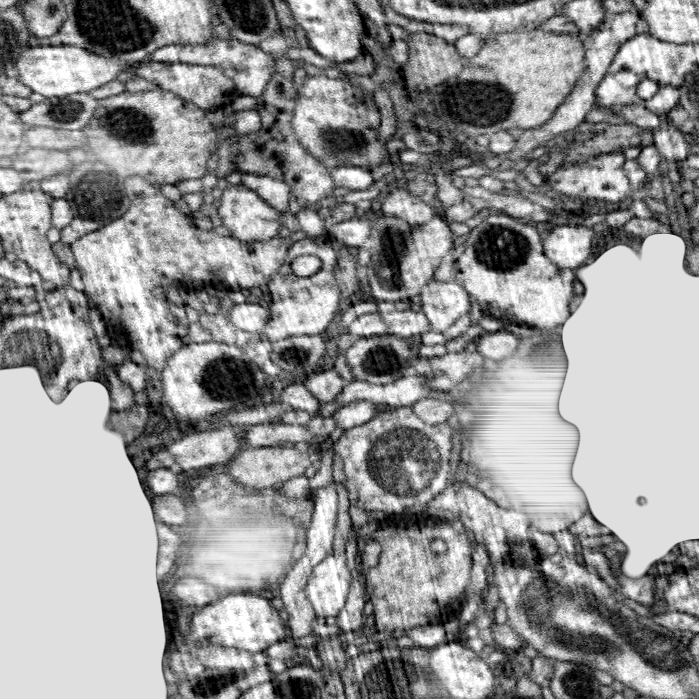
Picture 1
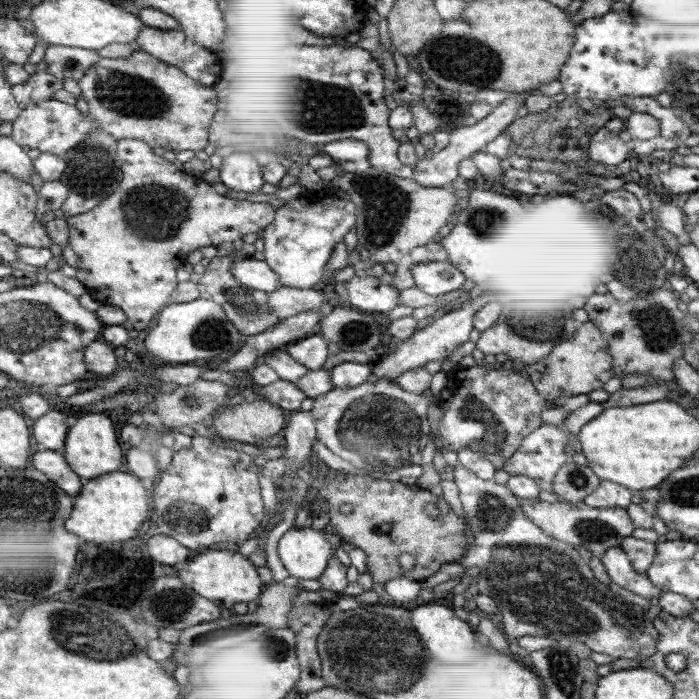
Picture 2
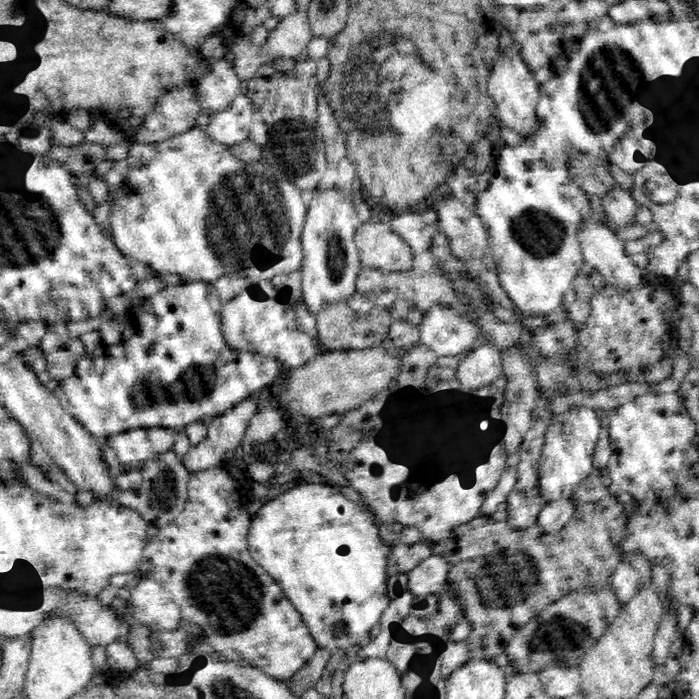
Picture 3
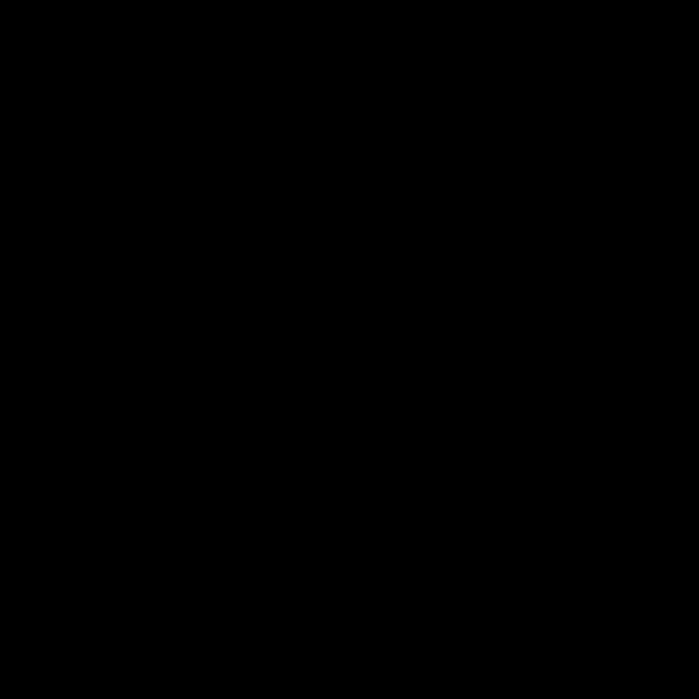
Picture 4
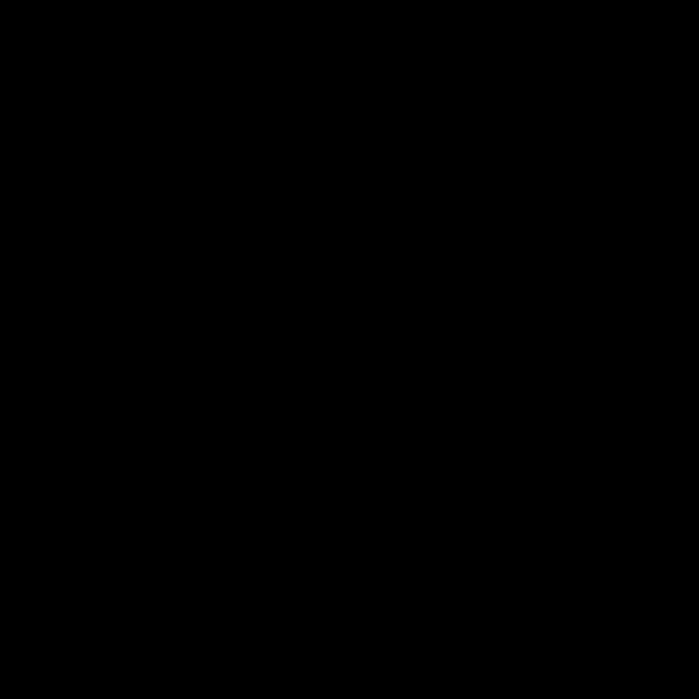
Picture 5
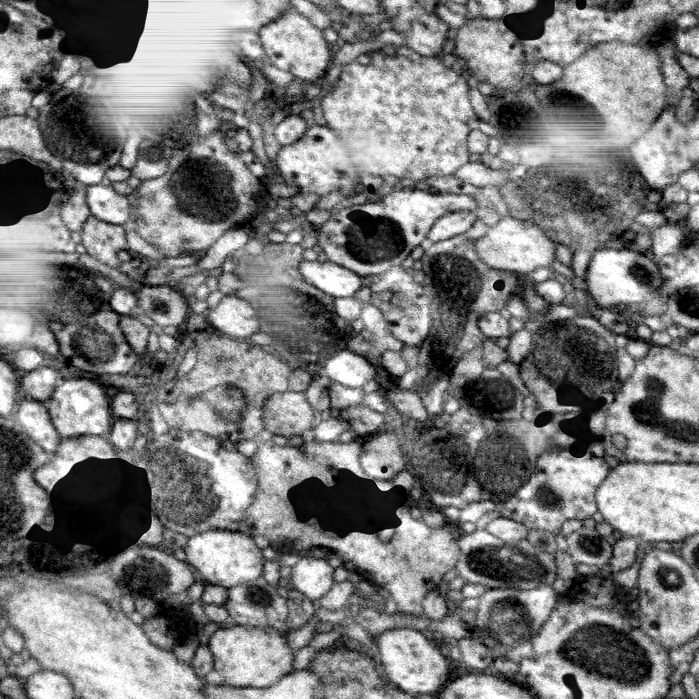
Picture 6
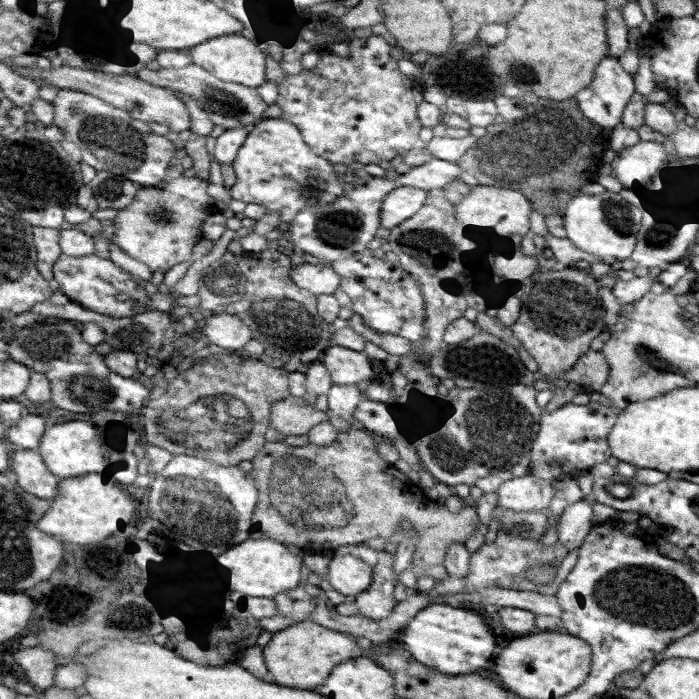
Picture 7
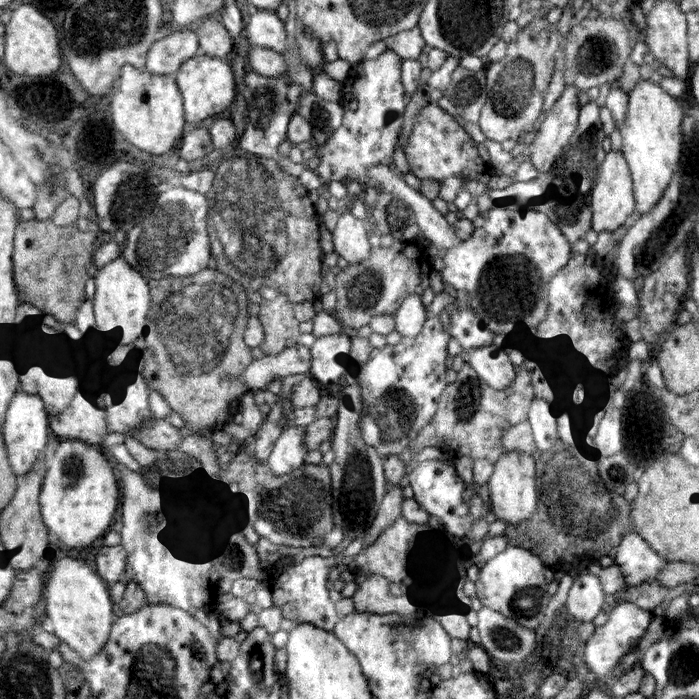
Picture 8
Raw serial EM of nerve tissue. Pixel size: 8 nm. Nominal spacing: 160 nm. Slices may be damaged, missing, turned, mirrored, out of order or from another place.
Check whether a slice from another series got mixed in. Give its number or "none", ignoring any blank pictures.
3

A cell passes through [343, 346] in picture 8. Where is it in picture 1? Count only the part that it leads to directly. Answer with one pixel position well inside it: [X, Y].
[325, 385]

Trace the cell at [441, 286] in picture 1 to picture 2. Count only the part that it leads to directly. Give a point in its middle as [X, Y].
[435, 279]

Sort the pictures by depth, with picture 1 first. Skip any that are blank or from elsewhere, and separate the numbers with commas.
1, 2, 6, 7, 8

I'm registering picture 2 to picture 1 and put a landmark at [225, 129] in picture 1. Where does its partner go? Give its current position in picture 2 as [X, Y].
[216, 102]

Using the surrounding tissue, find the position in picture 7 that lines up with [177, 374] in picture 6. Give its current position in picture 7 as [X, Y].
[168, 397]

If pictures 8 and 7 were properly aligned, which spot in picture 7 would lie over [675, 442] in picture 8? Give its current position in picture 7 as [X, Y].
[494, 44]

